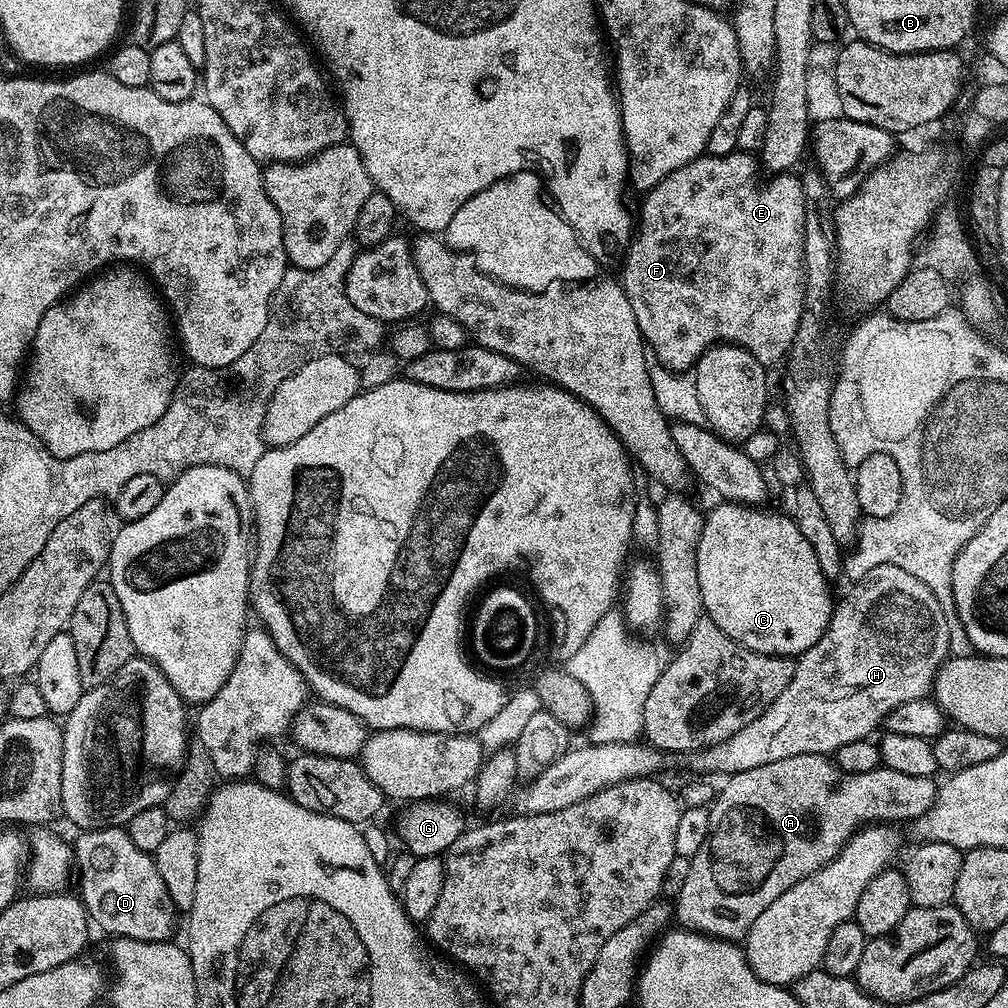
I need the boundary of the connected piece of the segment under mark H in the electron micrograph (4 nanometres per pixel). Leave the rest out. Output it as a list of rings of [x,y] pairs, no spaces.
[[[883,564],[870,570],[867,576],[859,582],[853,583],[851,587],[852,589],[845,594],[844,601],[841,604],[839,601],[833,607],[832,617],[828,628],[822,634],[822,638],[818,638],[818,642],[814,646],[810,646],[810,650],[806,650],[803,656],[795,661],[796,669],[786,686],[786,690],[782,690],[782,694],[778,694],[778,698],[774,698],[770,707],[761,716],[754,718],[754,722],[742,726],[742,730],[738,730],[738,734],[734,734],[717,744],[711,744],[709,748],[702,748],[699,752],[691,753],[692,768],[696,771],[693,773],[721,772],[721,777],[727,778],[733,776],[735,772],[754,770],[754,766],[766,766],[766,762],[779,762],[781,758],[794,758],[794,754],[834,754],[839,748],[850,742],[858,742],[871,737],[873,735],[871,732],[879,724],[881,727],[887,721],[888,715],[898,706],[902,706],[902,702],[923,700],[933,691],[936,675],[940,673],[940,667],[944,665],[944,661],[949,659],[948,647],[952,644],[952,632],[948,629],[948,616],[944,613],[947,612],[945,605],[940,604],[938,598],[934,598],[930,586],[926,586],[926,582],[918,582],[918,578],[914,578],[914,574],[906,574],[906,570],[893,564]]]

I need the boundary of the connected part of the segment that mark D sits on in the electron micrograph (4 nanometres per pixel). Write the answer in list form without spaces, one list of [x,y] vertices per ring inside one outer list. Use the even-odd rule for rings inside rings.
[[[123,827],[119,828],[90,828],[79,833],[80,837],[74,840],[74,864],[78,869],[78,880],[80,876],[80,889],[78,889],[78,895],[84,902],[85,908],[88,910],[91,923],[96,924],[104,932],[110,932],[110,936],[119,938],[125,936],[131,940],[166,940],[171,941],[173,939],[172,931],[176,928],[176,915],[178,915],[178,909],[176,903],[172,901],[172,898],[166,890],[166,882],[162,882],[162,874],[158,874],[158,866],[155,859],[149,853],[138,850],[138,846],[134,846],[134,842],[130,842],[130,834]]]

